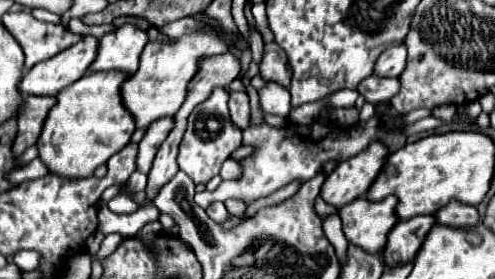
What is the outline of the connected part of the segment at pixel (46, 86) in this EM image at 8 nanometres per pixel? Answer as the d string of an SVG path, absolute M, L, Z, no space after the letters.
M84 36L68 50L56 54L48 62L36 64L20 82L24 96L58 96L64 88L80 80L98 54L98 38Z

